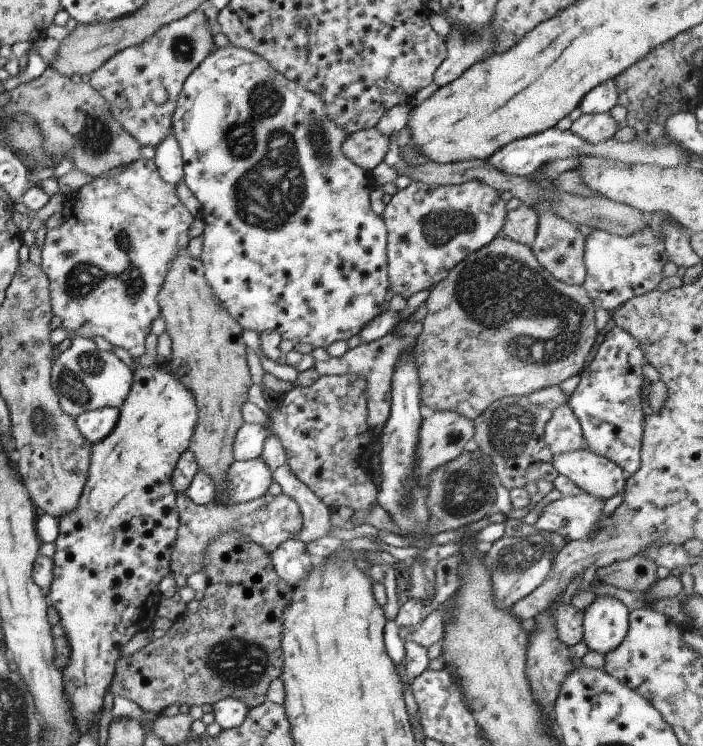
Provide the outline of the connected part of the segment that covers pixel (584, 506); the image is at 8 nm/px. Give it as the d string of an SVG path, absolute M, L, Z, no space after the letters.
M583 491L573 497L561 497L560 500L547 504L541 514L539 514L536 522L531 526L534 526L536 529L556 532L566 541L592 538L593 535L598 533L598 530L593 532L593 528L595 528L597 522L599 522L597 519L599 518L603 503L604 501L601 499L594 497L592 494L584 493Z

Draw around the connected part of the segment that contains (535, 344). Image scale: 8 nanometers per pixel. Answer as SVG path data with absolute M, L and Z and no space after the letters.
M495 237L491 242L468 254L451 268L447 276L444 276L437 284L434 284L429 291L429 295L426 298L426 309L425 317L421 321L422 330L418 337L415 338L414 351L414 363L416 364L416 373L420 386L420 402L428 406L432 411L455 411L458 412L458 415L467 417L472 421L487 408L488 404L500 398L519 396L519 394L528 395L545 387L559 385L564 380L577 375L588 363L593 353L593 348L601 336L601 333L594 325L594 304L582 285L568 285L555 280L537 262L531 246L512 241L507 237Z

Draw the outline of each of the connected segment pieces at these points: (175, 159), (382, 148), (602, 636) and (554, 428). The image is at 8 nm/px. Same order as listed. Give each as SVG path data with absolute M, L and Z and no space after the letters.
M171 132L154 148L153 161L163 182L175 186L181 180L182 154Z
M375 128L363 129L349 133L341 143L340 148L343 156L349 160L349 162L356 164L361 170L364 170L369 175L371 169L382 162L382 158L387 151L388 141L389 139L386 136L379 134Z
M597 597L584 610L582 640L589 651L603 656L617 648L628 629L628 611L612 597Z
M566 404L554 409L544 424L544 441L553 455L585 448L579 421Z

